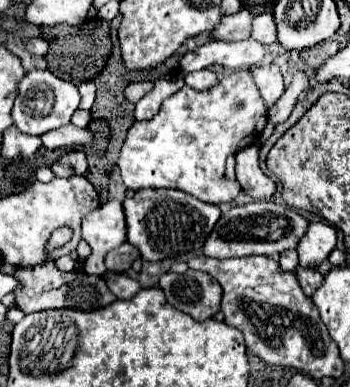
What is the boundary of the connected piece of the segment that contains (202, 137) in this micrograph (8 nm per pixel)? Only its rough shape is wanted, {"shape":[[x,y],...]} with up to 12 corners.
{"shape":[[249,71],[183,87],[119,155],[123,183],[221,205],[267,107]]}

